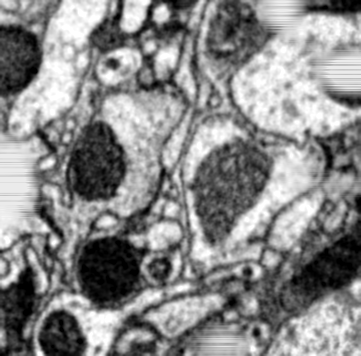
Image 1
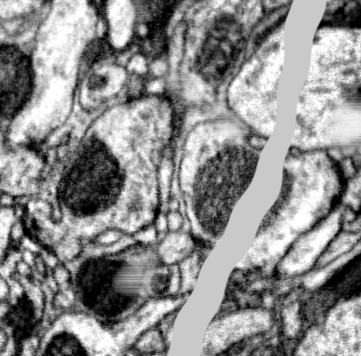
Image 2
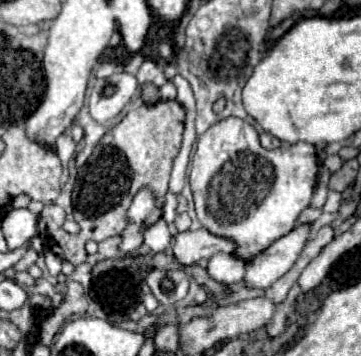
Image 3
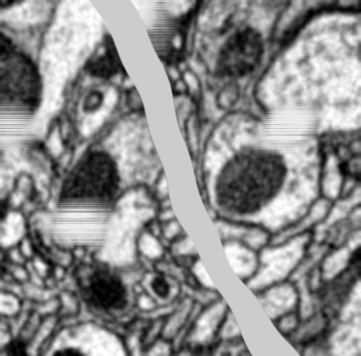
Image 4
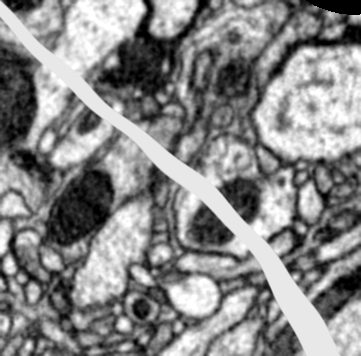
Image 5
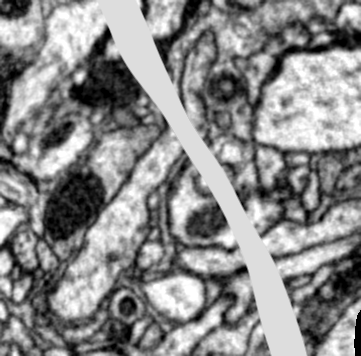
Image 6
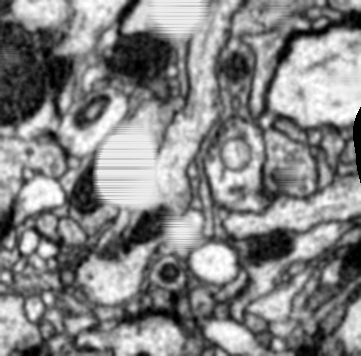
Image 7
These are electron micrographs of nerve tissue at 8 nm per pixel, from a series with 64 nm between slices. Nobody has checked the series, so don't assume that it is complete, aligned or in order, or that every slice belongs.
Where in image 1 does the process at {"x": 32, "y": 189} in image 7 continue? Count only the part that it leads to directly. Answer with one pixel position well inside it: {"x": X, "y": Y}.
{"x": 8, "y": 223}

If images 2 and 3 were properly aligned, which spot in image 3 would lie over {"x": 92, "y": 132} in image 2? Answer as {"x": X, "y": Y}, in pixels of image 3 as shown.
{"x": 104, "y": 137}

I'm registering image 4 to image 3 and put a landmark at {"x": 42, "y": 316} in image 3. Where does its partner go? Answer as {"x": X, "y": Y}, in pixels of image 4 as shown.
{"x": 32, "y": 321}

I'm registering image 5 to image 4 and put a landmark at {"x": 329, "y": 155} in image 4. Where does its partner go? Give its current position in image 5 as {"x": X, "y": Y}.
{"x": 310, "y": 185}

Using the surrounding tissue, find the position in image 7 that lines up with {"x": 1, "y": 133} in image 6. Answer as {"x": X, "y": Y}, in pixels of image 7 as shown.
{"x": 46, "y": 101}

